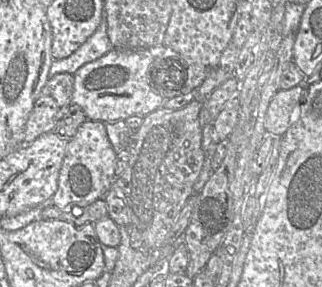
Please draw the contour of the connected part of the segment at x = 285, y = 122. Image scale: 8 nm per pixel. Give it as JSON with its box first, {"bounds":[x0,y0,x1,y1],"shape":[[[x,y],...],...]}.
{"bounds":[264,85,304,137],"shape":[[[304,85],[288,90],[279,90],[271,98],[265,118],[264,128],[270,135],[283,137],[296,122],[300,113],[300,105]]]}

